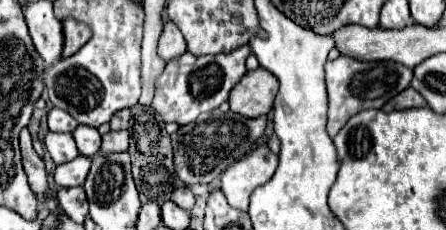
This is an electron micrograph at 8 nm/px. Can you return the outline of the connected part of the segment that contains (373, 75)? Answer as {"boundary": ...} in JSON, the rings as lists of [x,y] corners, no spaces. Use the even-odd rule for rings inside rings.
{"boundary":[[[340,55],[334,61],[326,61],[326,87],[328,87],[328,135],[336,137],[340,127],[356,113],[364,109],[380,109],[394,95],[410,87],[412,69],[396,61],[358,61],[348,55]]]}

